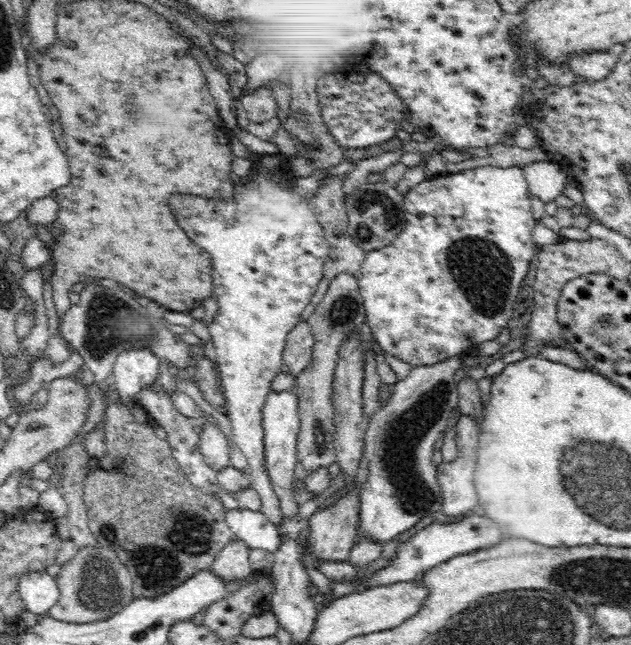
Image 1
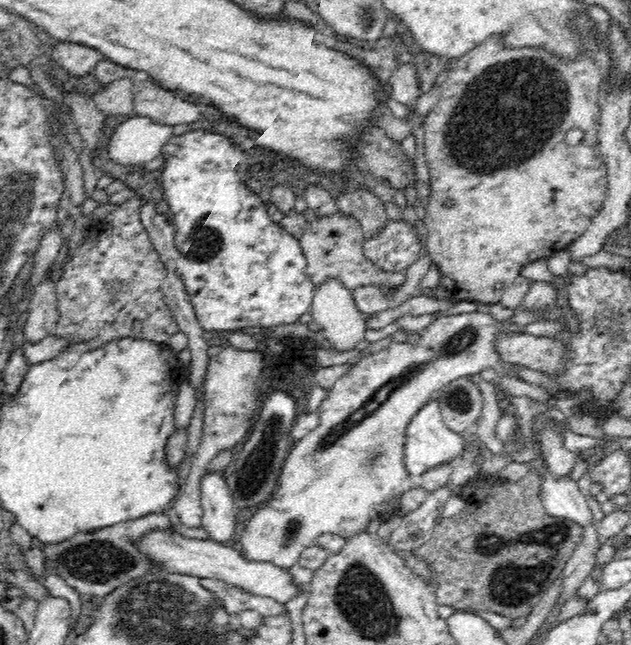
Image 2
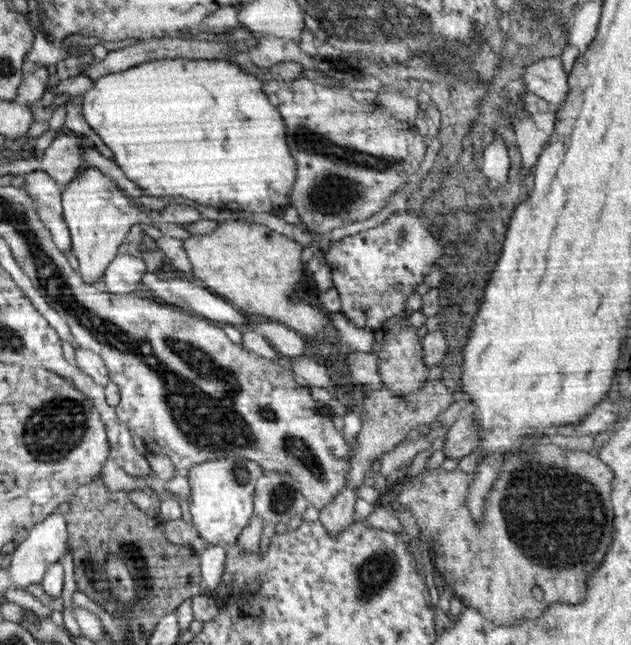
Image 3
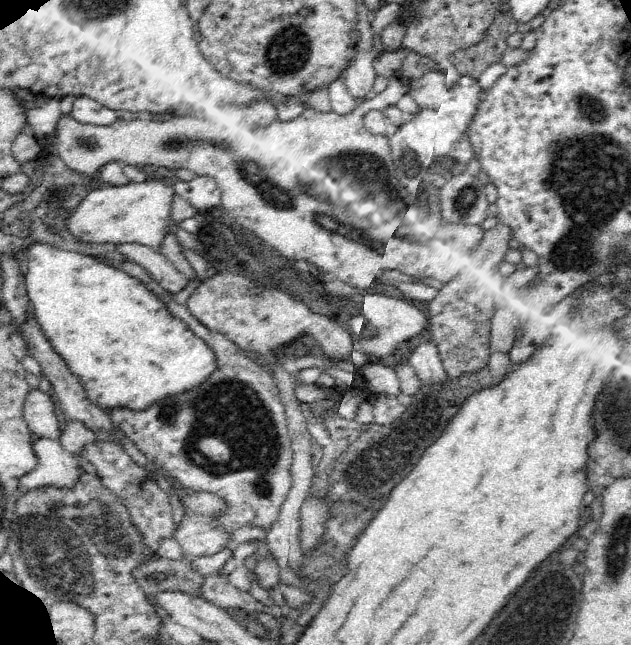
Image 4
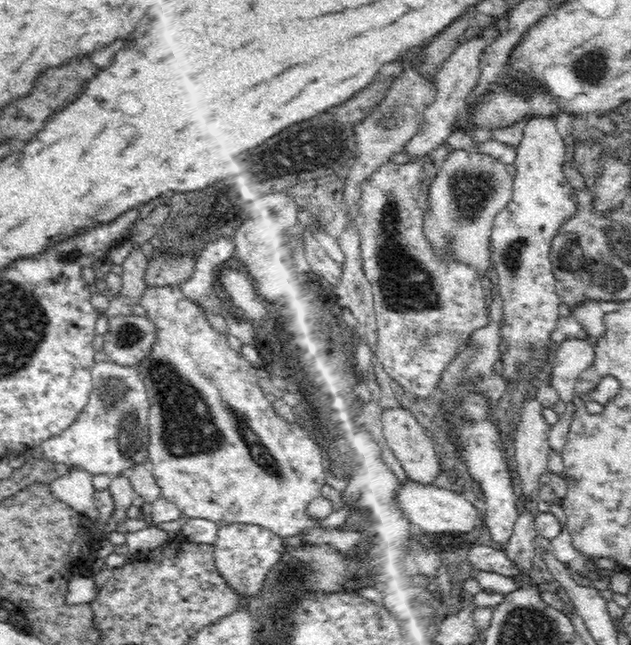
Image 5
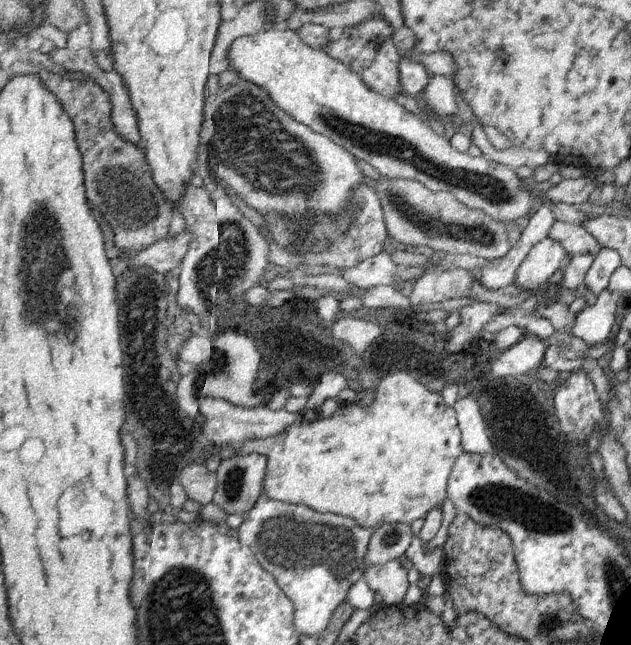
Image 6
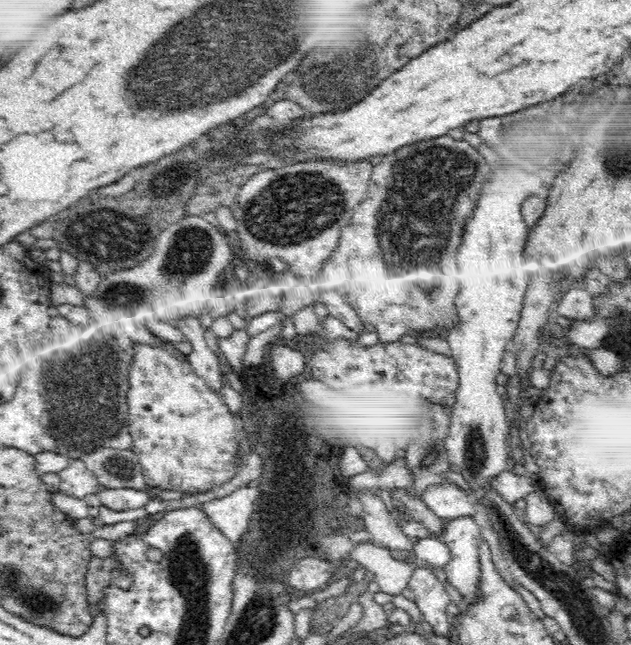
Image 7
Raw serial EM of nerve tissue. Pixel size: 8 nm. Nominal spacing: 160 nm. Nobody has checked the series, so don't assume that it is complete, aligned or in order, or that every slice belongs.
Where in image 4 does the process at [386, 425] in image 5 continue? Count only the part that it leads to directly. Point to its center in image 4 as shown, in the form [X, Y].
[169, 279]

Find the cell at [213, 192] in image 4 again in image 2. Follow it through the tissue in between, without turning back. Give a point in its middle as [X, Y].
[218, 520]

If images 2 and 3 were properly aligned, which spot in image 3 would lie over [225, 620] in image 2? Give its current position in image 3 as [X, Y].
[17, 265]

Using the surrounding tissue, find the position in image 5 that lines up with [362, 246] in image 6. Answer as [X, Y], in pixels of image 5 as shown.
[389, 332]

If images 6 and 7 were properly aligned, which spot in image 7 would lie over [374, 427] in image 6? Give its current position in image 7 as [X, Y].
[235, 419]

